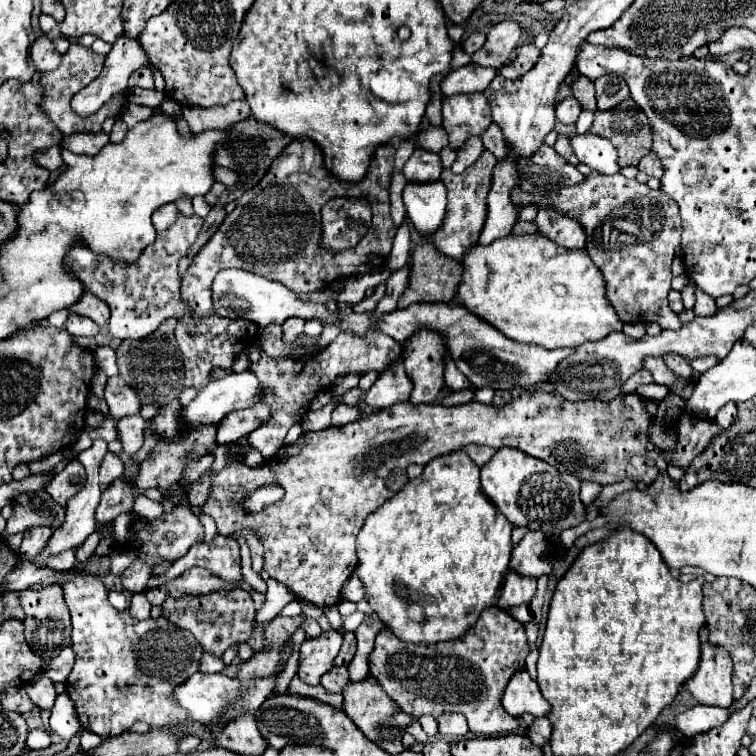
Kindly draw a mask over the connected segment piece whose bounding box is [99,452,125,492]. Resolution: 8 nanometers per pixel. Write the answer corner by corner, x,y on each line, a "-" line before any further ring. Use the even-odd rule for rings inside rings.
109,452
109,454
103,458
103,462
101,462
101,470
99,470
101,491
103,492
107,489
109,484
111,484
119,474
123,474
123,470
125,470
123,462
121,462
115,454
111,454
111,452

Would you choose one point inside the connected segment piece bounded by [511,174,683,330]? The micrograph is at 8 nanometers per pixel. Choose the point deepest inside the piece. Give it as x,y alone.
632,231

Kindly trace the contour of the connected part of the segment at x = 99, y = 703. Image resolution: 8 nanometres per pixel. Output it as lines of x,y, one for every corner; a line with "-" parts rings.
77,576
63,584
63,592
71,612
71,638
75,652
75,666
67,678
67,694
75,704
81,726
99,734
101,738
109,738
129,730
137,720
147,722
151,728
183,724
187,720
187,714
171,700
171,690
199,670
203,650
193,634
185,632
165,618
135,620
131,616
123,616
107,600
107,590
99,576

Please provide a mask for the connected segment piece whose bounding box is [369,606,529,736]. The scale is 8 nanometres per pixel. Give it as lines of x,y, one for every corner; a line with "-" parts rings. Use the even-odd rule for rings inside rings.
493,606
481,612
481,618
477,624
461,638
449,640
449,642
437,642
437,644
407,644
395,638
387,628
383,628
377,634
375,648
369,656
369,674
379,680
383,690
389,694
389,698
401,706
407,714
419,718
423,714
431,714
433,718
439,718
447,712
463,712
469,730
479,736
503,736
511,734
519,728
519,720
509,716
507,712
501,712
501,696
511,680
511,676
519,670
525,670
525,656
529,654
529,644
525,636
525,626
511,618
505,610

